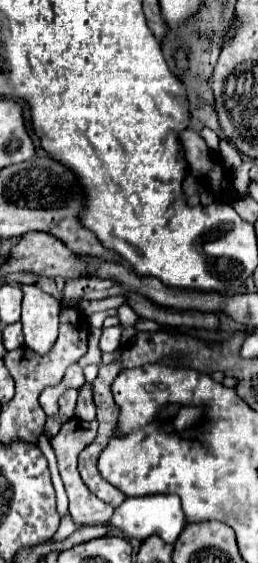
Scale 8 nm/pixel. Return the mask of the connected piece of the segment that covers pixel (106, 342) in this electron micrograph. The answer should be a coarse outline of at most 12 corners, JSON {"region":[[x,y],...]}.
{"region":[[121,325],[103,329],[99,349],[115,351],[121,339]]}

